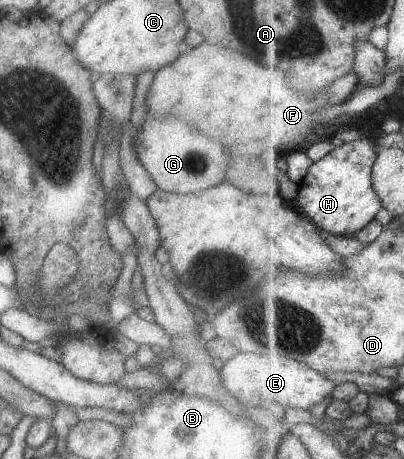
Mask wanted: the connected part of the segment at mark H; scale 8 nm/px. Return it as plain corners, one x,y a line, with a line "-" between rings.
365,137
344,142
334,148
310,166
306,177
294,191
294,206
322,231
339,236
356,236
361,229
377,219
383,208
378,192
374,191
373,182
373,167
378,155
375,140

